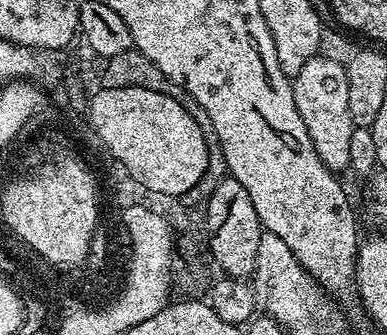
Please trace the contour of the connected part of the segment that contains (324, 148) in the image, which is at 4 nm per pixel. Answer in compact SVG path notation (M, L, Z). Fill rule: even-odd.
M320 52L310 58L305 68L293 75L291 87L293 100L297 100L297 112L301 112L305 128L309 128L309 140L313 140L317 156L321 156L329 169L342 172L351 165L349 139L352 138L356 126L349 120L349 80L346 65L335 58L326 58L325 54Z

